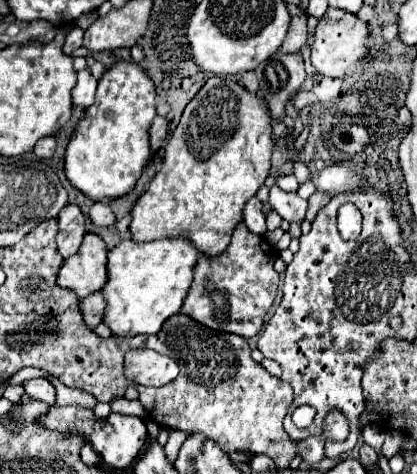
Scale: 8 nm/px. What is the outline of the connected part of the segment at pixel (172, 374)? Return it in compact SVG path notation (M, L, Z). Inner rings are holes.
M132 349L124 357L124 373L138 385L164 387L179 374L179 365L174 359L154 350Z

